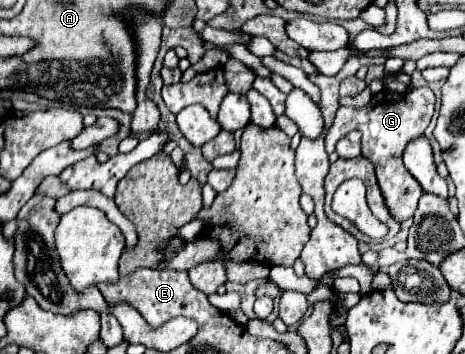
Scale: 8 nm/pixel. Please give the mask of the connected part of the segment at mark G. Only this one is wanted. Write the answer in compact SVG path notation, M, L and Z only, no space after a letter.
M427 86L409 88L403 94L397 94L397 92L391 92L391 90L381 90L379 94L373 94L367 108L359 108L359 116L355 112L351 112L353 108L341 106L337 110L333 126L329 128L329 132L325 136L327 152L333 152L337 140L343 138L343 134L347 134L349 130L359 130L363 134L361 156L365 156L367 160L373 162L381 192L385 196L385 202L387 202L387 206L391 210L391 214L401 222L415 214L417 202L419 202L419 198L423 194L417 180L403 166L401 156L403 156L405 144L409 144L409 140L417 138L429 126L431 116L433 116L433 106L435 106L435 94Z

